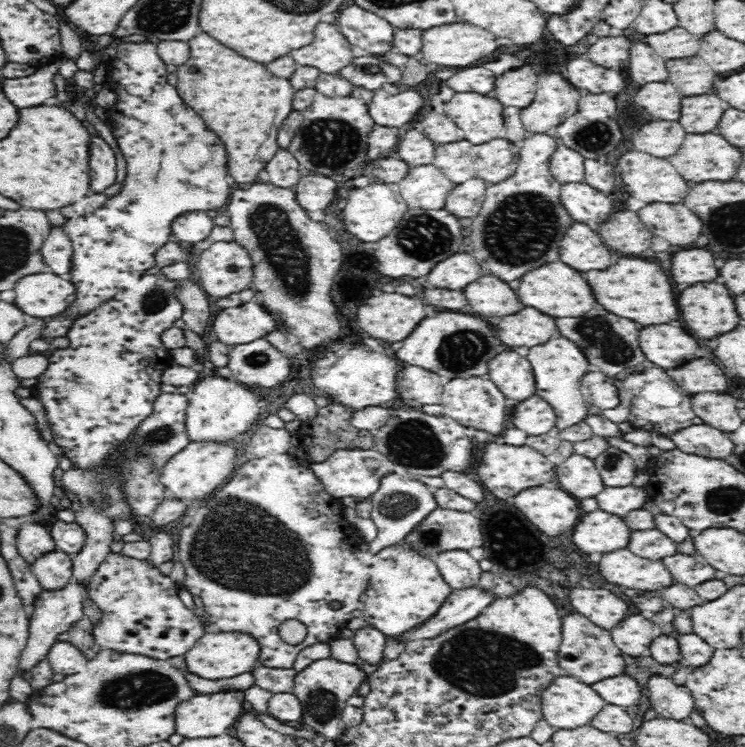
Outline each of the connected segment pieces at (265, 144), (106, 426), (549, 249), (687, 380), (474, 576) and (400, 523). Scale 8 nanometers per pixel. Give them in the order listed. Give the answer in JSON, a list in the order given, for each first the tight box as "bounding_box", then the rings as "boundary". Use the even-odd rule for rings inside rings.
[{"bounding_box":[177,34,295,187],"boundary":[[[197,34],[188,42],[190,58],[180,66],[177,66],[178,95],[186,102],[192,110],[202,116],[202,120],[208,124],[210,130],[214,130],[228,152],[229,175],[233,178],[235,187],[238,184],[256,183],[257,174],[264,170],[272,157],[279,151],[276,142],[279,126],[288,118],[293,111],[292,102],[295,91],[287,78],[272,74],[264,63],[244,58],[236,54],[234,50],[226,48],[215,38],[208,34]]]},{"bounding_box":[33,271,182,516],"boundary":[[[151,271],[142,275],[134,286],[118,291],[108,302],[96,310],[76,318],[67,332],[69,345],[58,348],[47,356],[48,368],[38,376],[33,386],[36,398],[44,408],[46,421],[51,428],[53,450],[72,462],[72,469],[92,472],[96,468],[113,470],[112,477],[118,477],[122,485],[123,502],[130,507],[132,516],[149,516],[164,502],[164,485],[154,459],[147,455],[126,455],[126,446],[134,438],[140,423],[152,414],[153,402],[162,394],[161,378],[165,368],[174,365],[170,349],[163,346],[162,333],[174,326],[182,316],[182,303],[176,299],[178,281],[166,279],[162,273]]]},{"bounding_box":[468,134,574,282],"boundary":[[[530,134],[524,139],[524,145],[519,148],[517,169],[510,178],[492,185],[488,184],[482,200],[480,212],[472,218],[468,236],[472,239],[472,254],[480,266],[490,270],[494,276],[504,282],[522,278],[528,270],[544,266],[548,262],[558,260],[558,246],[566,232],[566,228],[574,222],[570,213],[561,201],[561,184],[552,176],[548,168],[550,154],[559,146],[558,138],[554,139],[544,134]]]},{"bounding_box":[666,358,728,394],"boundary":[[[696,358],[680,368],[672,368],[666,372],[672,380],[676,380],[690,394],[698,394],[706,390],[724,392],[728,386],[724,372],[708,358]]]},{"bounding_box":[432,550,483,591],"boundary":[[[467,550],[442,551],[433,556],[432,561],[436,563],[440,574],[451,591],[466,590],[479,586],[481,574],[483,573],[476,561]]]},{"bounding_box":[369,473,439,555],"boundary":[[[396,473],[382,478],[382,484],[369,501],[372,506],[371,519],[379,530],[377,537],[370,542],[369,552],[372,555],[378,554],[383,548],[398,544],[406,534],[410,534],[414,526],[421,524],[430,512],[439,508],[434,493],[426,485],[411,476]]]}]

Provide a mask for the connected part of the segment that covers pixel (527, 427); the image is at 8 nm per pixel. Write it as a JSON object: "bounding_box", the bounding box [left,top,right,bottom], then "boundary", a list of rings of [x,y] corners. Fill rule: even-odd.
{"bounding_box":[509,394,556,436],"boundary":[[[534,394],[512,407],[509,424],[527,436],[539,436],[555,431],[556,415],[550,403]]]}

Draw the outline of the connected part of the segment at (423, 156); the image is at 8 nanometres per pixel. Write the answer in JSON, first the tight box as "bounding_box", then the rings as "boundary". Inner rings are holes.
{"bounding_box":[397,128,435,167],"boundary":[[[416,128],[408,129],[397,146],[399,158],[410,167],[433,164],[435,145]]]}

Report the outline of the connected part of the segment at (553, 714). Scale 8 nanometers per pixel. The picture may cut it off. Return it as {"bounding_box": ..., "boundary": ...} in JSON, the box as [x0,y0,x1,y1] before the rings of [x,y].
{"bounding_box":[542,674,606,730],"boundary":[[[563,674],[542,690],[542,718],[554,729],[573,730],[585,725],[604,708],[606,701],[591,685]]]}

